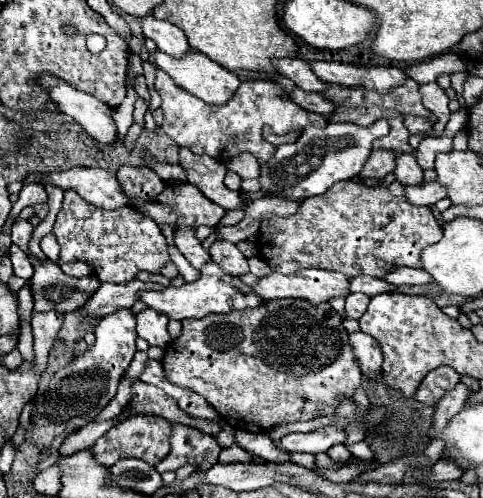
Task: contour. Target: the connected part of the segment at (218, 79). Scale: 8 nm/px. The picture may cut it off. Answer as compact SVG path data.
M158 51L158 67L188 93L214 105L228 103L240 85L236 73L230 73L196 51L190 51L182 59L172 59L170 55Z

